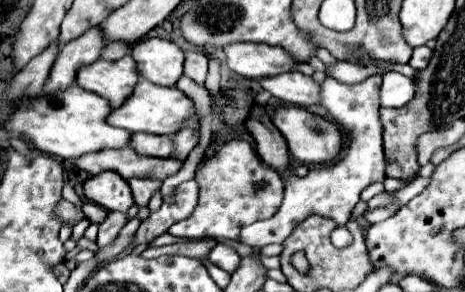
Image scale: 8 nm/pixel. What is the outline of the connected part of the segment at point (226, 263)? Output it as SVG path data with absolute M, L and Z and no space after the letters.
M218 243L218 245L208 253L208 261L214 263L214 265L218 265L220 269L224 269L224 271L228 271L228 273L234 273L236 267L238 267L238 263L240 263L240 255L238 255L232 247Z

